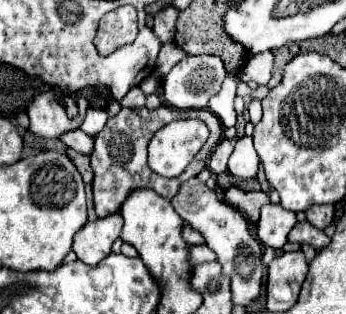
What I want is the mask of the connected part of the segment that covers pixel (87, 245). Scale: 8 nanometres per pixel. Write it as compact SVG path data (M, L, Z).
M119 213L107 215L105 219L87 221L85 227L73 237L73 251L87 265L97 265L111 253L113 241L119 237L123 219Z

